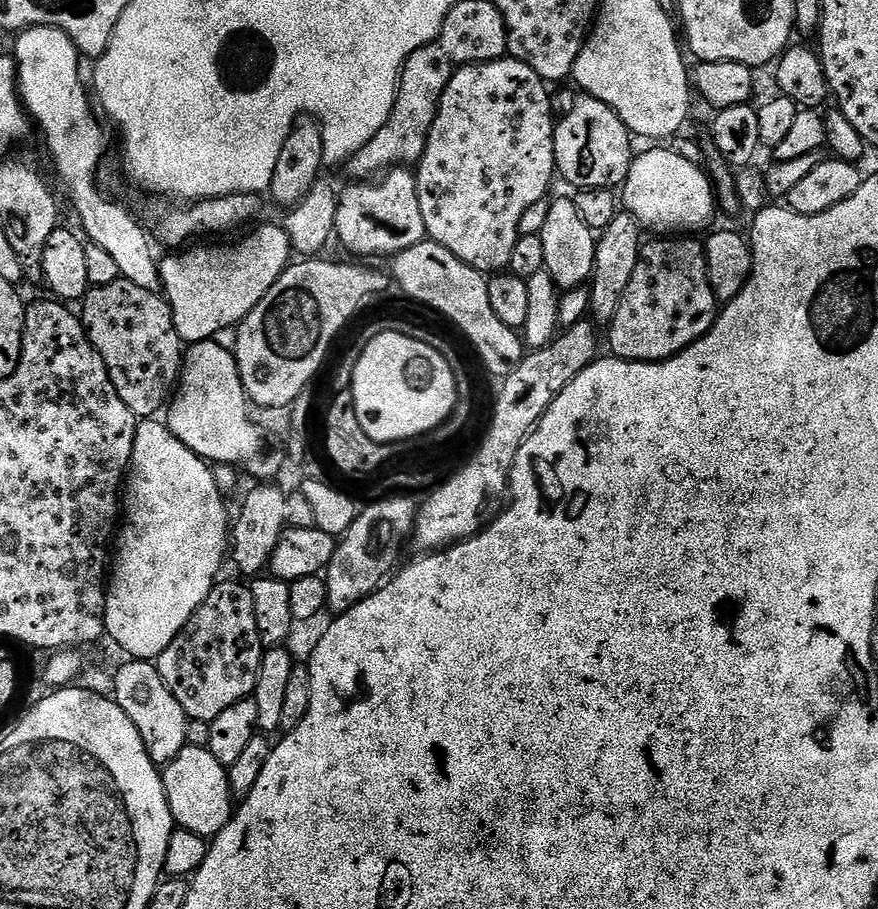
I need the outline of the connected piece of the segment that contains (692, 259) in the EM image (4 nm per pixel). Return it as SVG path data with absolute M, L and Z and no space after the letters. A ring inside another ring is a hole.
M652 238L649 239L648 244L645 243L640 250L640 260L637 262L637 269L634 270L633 280L626 288L625 296L621 300L621 304L618 306L617 313L614 314L614 318L611 324L607 325L606 332L608 332L608 340L606 336L606 344L612 347L611 355L621 360L639 360L641 362L655 362L657 360L668 360L672 356L678 355L684 348L700 340L706 333L712 329L712 323L716 320L718 315L718 301L714 290L710 286L710 278L708 277L708 271L706 270L706 254L704 253L704 245L696 238Z

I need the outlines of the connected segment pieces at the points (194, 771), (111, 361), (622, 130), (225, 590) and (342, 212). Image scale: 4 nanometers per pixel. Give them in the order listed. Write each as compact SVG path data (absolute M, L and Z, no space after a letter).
M184 748L178 758L163 765L166 802L179 827L205 838L214 838L232 821L234 801L228 785L228 770L207 748Z
M123 278L110 282L110 286L89 287L82 301L82 323L90 342L98 350L102 362L106 362L106 370L110 374L110 382L118 390L122 402L130 406L130 410L138 418L152 418L156 411L169 403L182 371L182 341L175 329L171 306L160 292L142 290L142 286L134 286L134 282Z
M583 94L577 95L577 100L573 102L572 109L565 114L564 117L559 117L556 120L556 133L554 134L554 154L556 155L556 171L562 177L565 176L570 183L573 184L573 189L579 190L582 188L611 188L613 190L619 189L623 185L624 180L630 174L630 166L632 165L632 148L631 136L632 133L628 131L628 127L624 125L618 118L618 114L610 106L606 106L606 102L598 102L598 98L593 96L586 96Z
M221 579L215 584L206 602L198 606L190 622L182 626L174 642L170 642L170 646L166 646L166 650L155 661L156 669L162 674L162 682L166 682L174 698L178 698L189 720L211 722L218 718L218 714L222 714L222 710L226 710L226 706L234 706L234 702L247 700L255 693L266 645L258 638L258 621L254 619L252 589L247 583L236 580Z
M407 167L393 168L371 182L352 182L349 185L345 192L343 189L339 193L335 239L341 240L350 251L361 252L364 256L391 258L400 252L410 250L410 246L425 243L428 231L426 230L426 222L422 222L416 177Z

